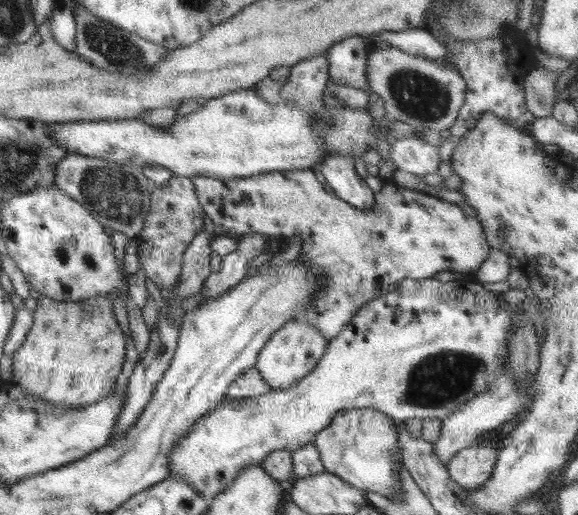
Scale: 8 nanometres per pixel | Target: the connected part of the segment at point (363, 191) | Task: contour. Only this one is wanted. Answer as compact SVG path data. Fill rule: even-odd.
M341 153L324 156L316 168L326 178L334 196L351 204L354 208L366 210L375 206L374 191L355 171L355 160Z

